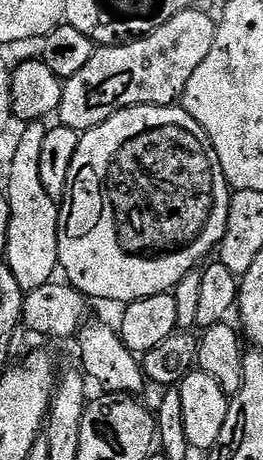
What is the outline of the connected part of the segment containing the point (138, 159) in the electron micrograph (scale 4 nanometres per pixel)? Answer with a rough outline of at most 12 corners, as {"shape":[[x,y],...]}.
{"shape":[[182,105],[80,137],[59,266],[88,299],[175,289],[233,193]]}

